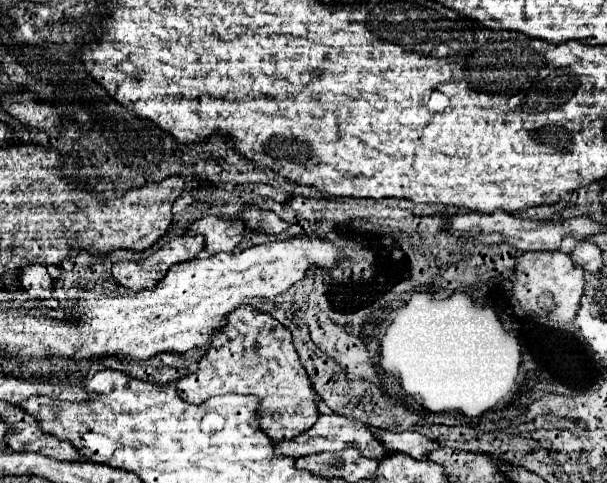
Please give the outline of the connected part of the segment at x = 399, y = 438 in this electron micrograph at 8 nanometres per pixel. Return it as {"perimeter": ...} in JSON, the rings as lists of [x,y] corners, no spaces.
{"perimeter":[[[374,430],[374,436],[384,444],[384,448],[400,454],[408,454],[416,460],[422,460],[424,454],[428,452],[428,446],[434,446],[432,440],[418,432],[390,432],[390,430]]]}

